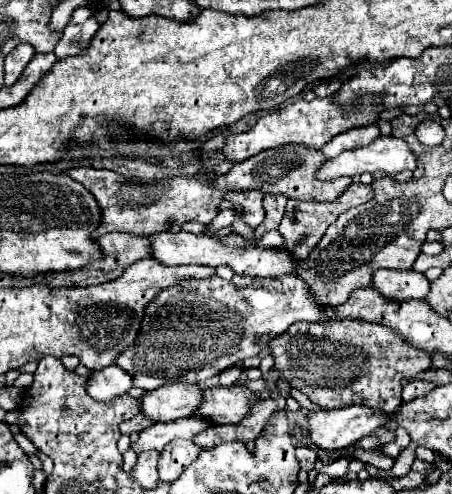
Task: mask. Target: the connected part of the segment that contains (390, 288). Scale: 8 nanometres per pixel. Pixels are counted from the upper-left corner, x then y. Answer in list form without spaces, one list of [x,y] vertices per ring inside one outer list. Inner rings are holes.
[[[379,270],[373,276],[373,288],[393,300],[425,298],[429,284],[427,276],[417,270]]]

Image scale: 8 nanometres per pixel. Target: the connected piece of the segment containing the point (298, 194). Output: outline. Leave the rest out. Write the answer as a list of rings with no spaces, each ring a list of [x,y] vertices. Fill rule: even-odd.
[[[287,144],[283,148],[271,148],[267,152],[259,152],[253,158],[243,160],[243,164],[235,164],[227,174],[219,176],[215,182],[217,188],[231,188],[231,190],[251,190],[257,188],[261,192],[271,194],[285,194],[289,198],[297,200],[335,200],[347,186],[353,184],[353,180],[339,178],[339,180],[327,180],[323,184],[321,180],[315,180],[315,172],[323,166],[327,158],[323,158],[323,152],[317,148],[303,148],[303,144]]]

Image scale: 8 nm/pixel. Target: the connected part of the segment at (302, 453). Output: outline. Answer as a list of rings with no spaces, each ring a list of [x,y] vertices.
[[[299,446],[297,448],[297,460],[299,460],[299,464],[301,466],[313,466],[313,460],[317,458],[317,454],[315,454],[315,450],[311,448],[311,446]]]

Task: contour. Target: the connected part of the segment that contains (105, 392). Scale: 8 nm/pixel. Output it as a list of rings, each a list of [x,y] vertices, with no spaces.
[[[107,366],[99,372],[93,372],[89,376],[89,384],[87,384],[87,392],[95,398],[95,400],[113,400],[121,394],[127,394],[131,388],[131,374],[123,372],[123,368],[119,366]]]

